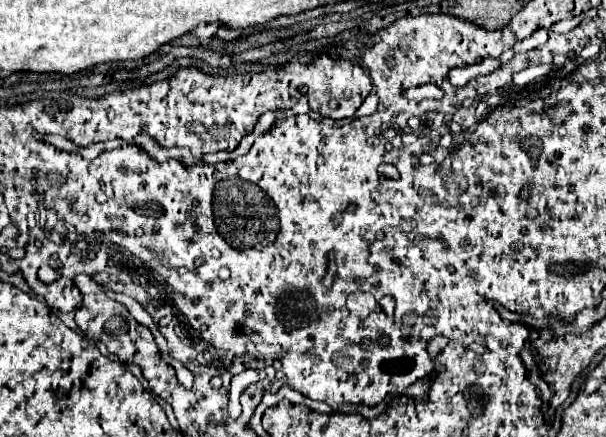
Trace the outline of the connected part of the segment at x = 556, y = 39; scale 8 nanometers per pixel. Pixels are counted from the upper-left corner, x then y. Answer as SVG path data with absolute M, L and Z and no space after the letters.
M581 26L566 34L551 33L548 41L539 47L539 64L551 63L556 55L574 54L584 39L585 34Z

